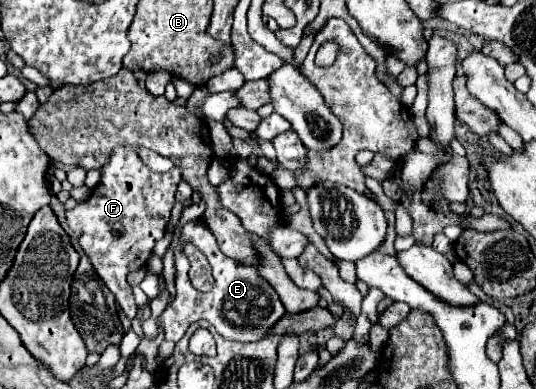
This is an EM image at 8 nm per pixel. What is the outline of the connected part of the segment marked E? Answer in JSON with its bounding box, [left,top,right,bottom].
[160,220,286,342]

